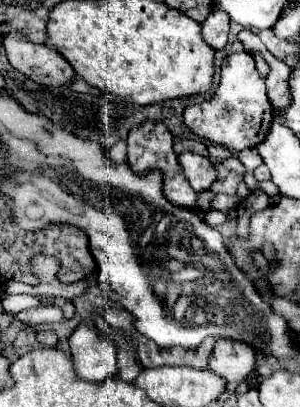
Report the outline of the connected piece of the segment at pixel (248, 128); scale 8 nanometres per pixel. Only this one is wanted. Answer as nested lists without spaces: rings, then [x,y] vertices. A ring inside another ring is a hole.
[[[250,53],[226,55],[220,65],[220,83],[216,93],[208,101],[194,103],[184,109],[184,125],[194,135],[234,151],[256,147],[260,141],[264,141],[272,121],[274,113],[266,97],[266,85],[258,75],[254,57]]]

